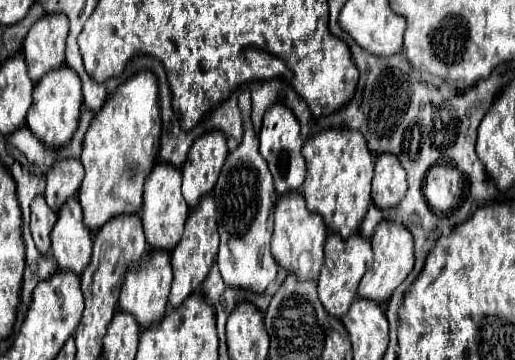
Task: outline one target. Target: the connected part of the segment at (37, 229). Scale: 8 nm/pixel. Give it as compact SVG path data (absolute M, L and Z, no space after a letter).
M42 195L32 199L30 211L32 211L32 217L30 217L32 239L34 239L40 253L48 253L50 251L50 237L48 235L56 223L56 213L46 205Z

